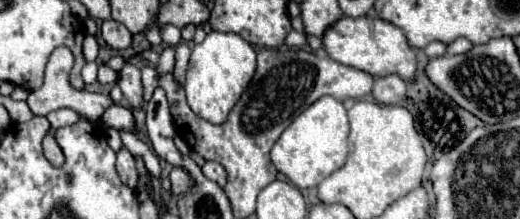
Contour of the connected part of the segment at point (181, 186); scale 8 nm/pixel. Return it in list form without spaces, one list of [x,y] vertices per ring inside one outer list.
[[[174,167],[174,169],[170,171],[168,179],[170,179],[170,183],[172,183],[172,193],[174,193],[174,195],[182,195],[182,193],[186,193],[186,191],[192,187],[192,179],[190,179],[188,171],[184,171],[184,169],[180,169],[180,167]]]

